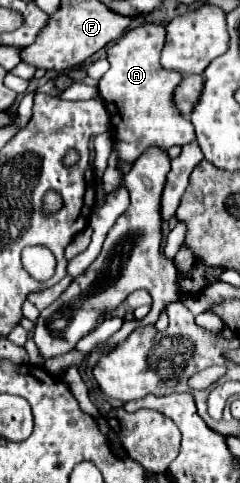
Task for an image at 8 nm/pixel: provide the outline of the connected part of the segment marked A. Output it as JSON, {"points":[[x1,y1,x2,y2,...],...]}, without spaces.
{"points":[[140,25,136,29,130,29,114,45,108,47,110,69,100,79,98,91,106,107,112,111,110,123,116,129,116,143,118,143,116,149,122,162,134,162,150,145,168,149,172,145,186,145,194,141,194,127,190,127,190,119,178,115,178,111,174,111,174,103,170,103,170,95,174,93,174,87,182,81,182,77,176,71,172,73,160,67,160,53,164,41,166,41,166,29,162,25]]}

